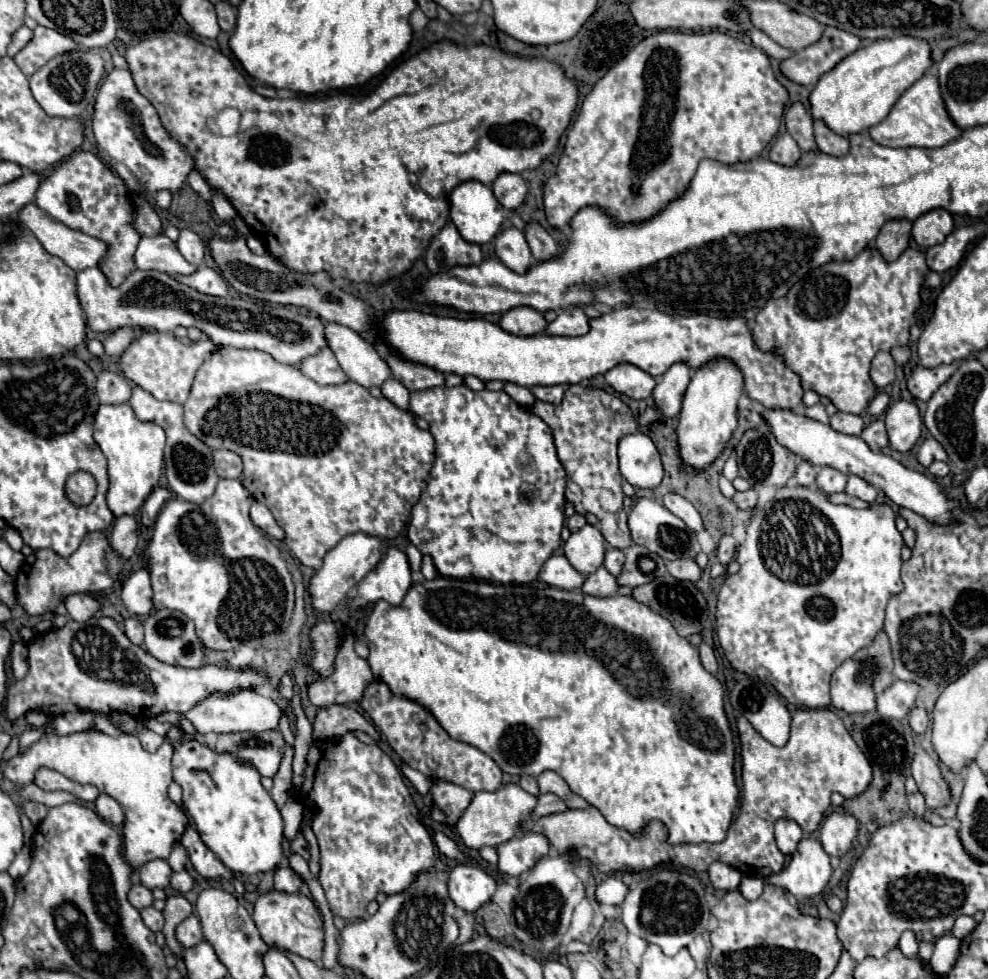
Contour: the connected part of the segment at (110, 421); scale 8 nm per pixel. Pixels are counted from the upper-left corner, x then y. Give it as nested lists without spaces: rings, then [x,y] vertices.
[[[129,404],[117,406],[99,406],[95,416],[95,442],[103,450],[109,460],[109,492],[107,504],[115,516],[137,514],[157,486],[161,468],[163,468],[163,448],[165,448],[165,432],[161,426],[153,422],[141,422],[135,418],[133,408]]]

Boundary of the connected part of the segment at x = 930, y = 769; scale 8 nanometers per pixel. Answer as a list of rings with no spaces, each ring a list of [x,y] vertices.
[[[919,750],[913,756],[911,772],[913,772],[919,792],[925,796],[925,802],[929,808],[939,808],[939,806],[949,804],[951,794],[949,794],[945,780],[941,778],[937,760],[933,760],[925,750]]]

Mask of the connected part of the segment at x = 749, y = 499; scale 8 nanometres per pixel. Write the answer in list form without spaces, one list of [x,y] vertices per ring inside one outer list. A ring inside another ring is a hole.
[[[751,488],[751,490],[745,490],[745,492],[735,492],[733,496],[735,504],[743,510],[753,510],[755,504],[757,504],[757,492]]]

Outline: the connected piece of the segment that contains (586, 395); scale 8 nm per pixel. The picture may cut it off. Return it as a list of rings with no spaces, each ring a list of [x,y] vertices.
[[[573,384],[565,390],[561,404],[535,402],[531,408],[551,430],[557,446],[557,456],[567,470],[565,498],[575,504],[579,514],[595,514],[601,522],[601,532],[609,546],[625,550],[631,546],[631,532],[627,528],[627,512],[623,510],[621,474],[617,466],[617,444],[623,436],[637,432],[637,422],[629,406],[617,396],[599,390]]]

